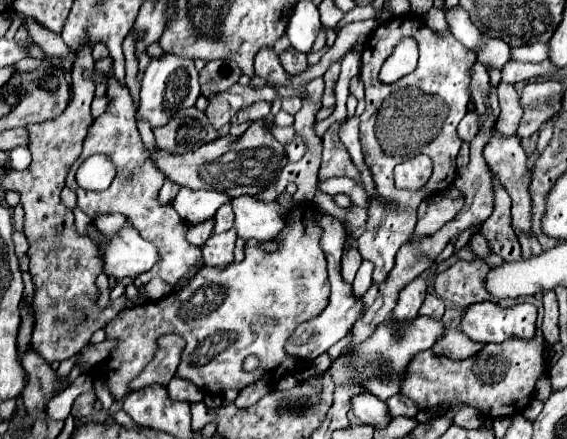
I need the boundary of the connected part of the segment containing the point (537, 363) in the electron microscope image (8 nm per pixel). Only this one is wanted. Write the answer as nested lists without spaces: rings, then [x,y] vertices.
[[[537,320],[535,336],[531,340],[508,339],[501,344],[489,343],[475,358],[463,362],[437,356],[433,350],[423,350],[415,354],[405,370],[401,382],[401,394],[411,398],[421,410],[433,408],[437,404],[451,406],[473,406],[485,418],[505,418],[521,414],[531,402],[535,382],[539,374],[547,372],[547,362],[543,358],[543,334],[541,322]]]

